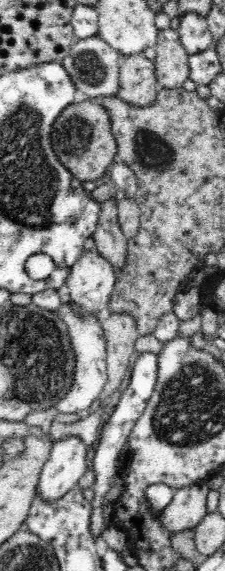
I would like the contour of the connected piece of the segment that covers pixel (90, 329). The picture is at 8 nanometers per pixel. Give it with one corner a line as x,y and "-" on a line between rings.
76,301
62,303
54,312
66,325
74,353
73,378
66,396
57,403
57,410
66,414
86,414
102,399
107,380
106,337
103,324
94,311
82,311

